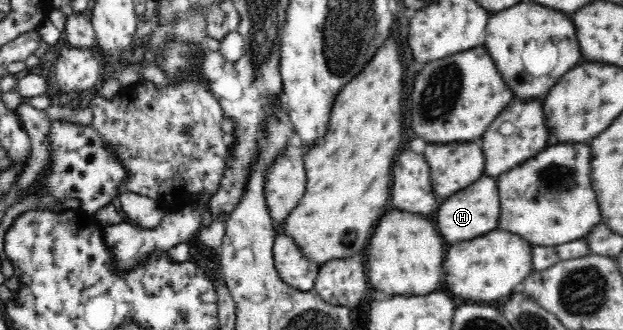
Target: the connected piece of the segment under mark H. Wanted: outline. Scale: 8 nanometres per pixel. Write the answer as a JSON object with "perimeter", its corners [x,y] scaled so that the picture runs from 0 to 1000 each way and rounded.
{"perimeter":[[[780,527],[774,530],[764,558],[716,600],[700,655],[700,679],[706,685],[706,709],[713,709],[716,733],[742,733],[767,721],[770,709],[801,691],[799,667],[803,667],[803,606],[799,606],[796,533],[790,539]]]}

